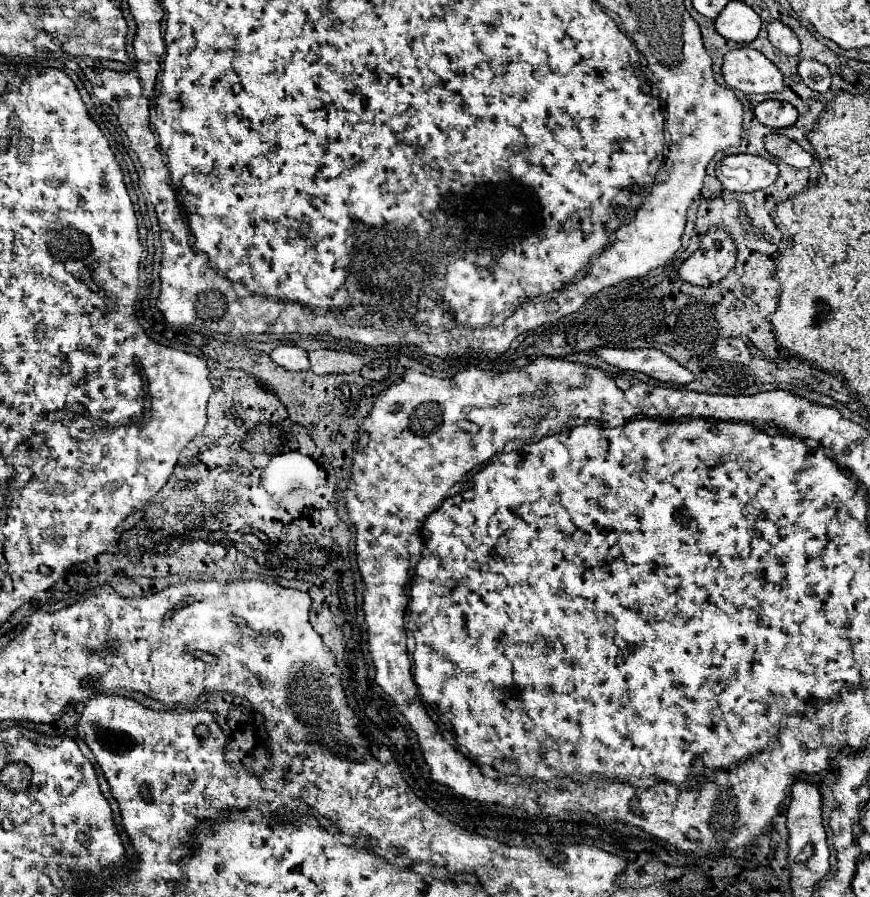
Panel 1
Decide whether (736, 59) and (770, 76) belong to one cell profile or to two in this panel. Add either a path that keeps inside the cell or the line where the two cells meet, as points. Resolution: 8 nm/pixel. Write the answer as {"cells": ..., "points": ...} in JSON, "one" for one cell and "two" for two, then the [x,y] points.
{"cells":"one","points":[[753,66]]}

